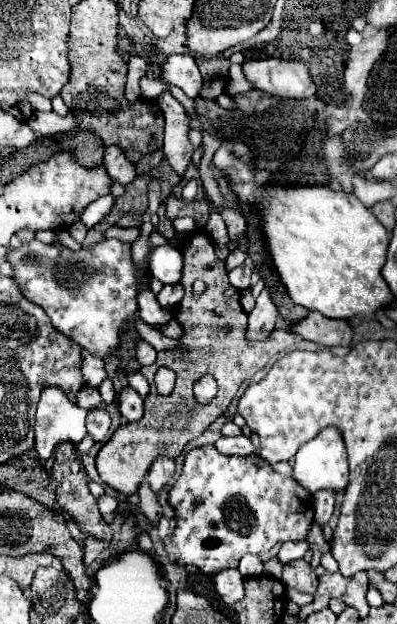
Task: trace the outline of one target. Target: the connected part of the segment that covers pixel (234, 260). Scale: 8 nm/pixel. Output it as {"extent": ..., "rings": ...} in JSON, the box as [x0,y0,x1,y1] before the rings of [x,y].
{"extent":[225,249,248,272],"rings":[[[238,249],[230,253],[225,260],[226,267],[228,267],[228,272],[237,266],[244,265],[247,259],[248,253],[246,253],[246,251],[242,251],[242,249]]]}

